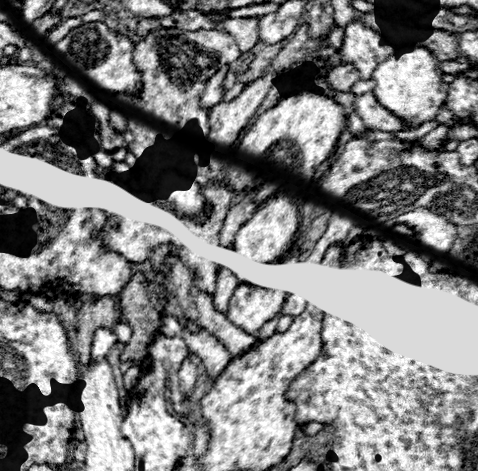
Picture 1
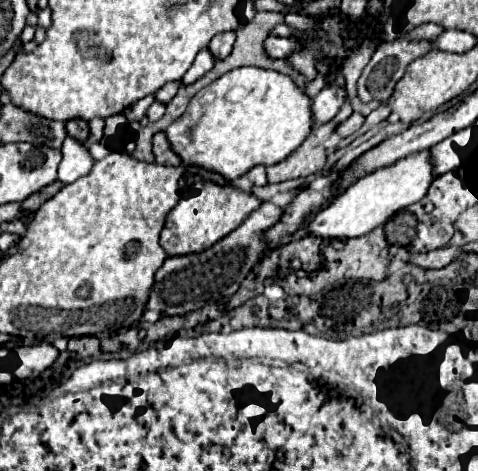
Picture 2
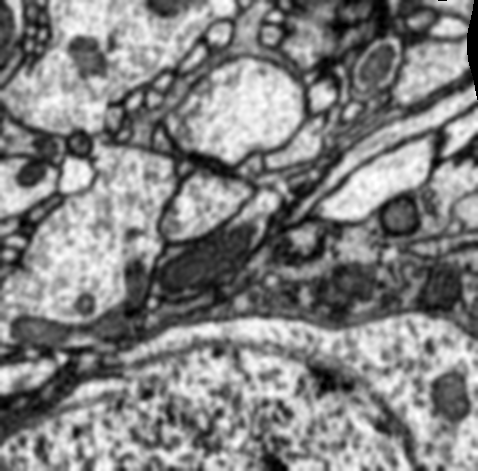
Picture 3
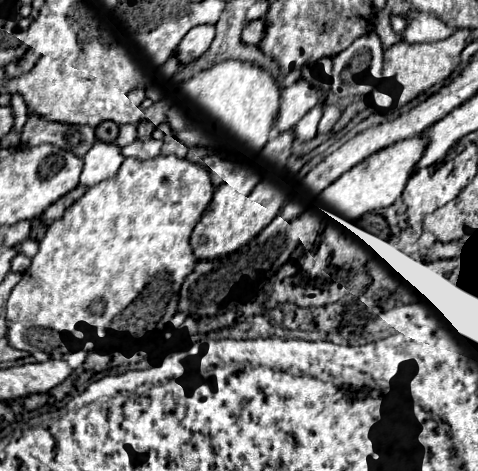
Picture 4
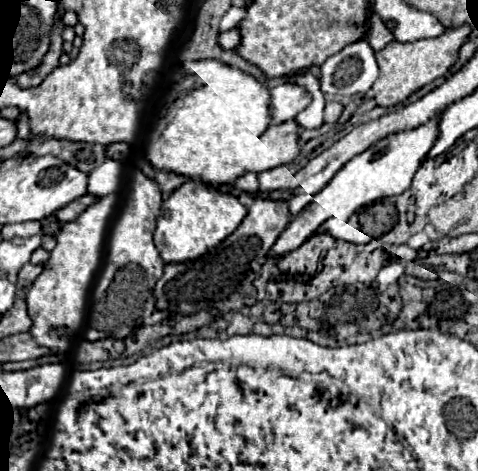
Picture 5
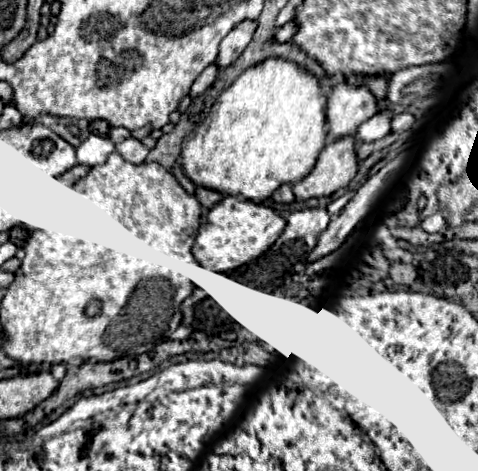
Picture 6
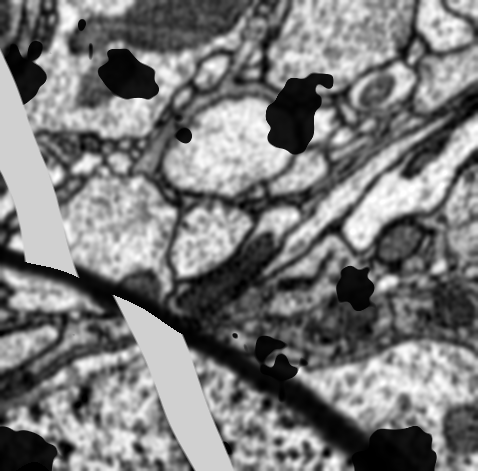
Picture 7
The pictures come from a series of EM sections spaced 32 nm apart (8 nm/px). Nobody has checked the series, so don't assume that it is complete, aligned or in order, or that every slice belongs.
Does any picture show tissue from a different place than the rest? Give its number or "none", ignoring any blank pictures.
1

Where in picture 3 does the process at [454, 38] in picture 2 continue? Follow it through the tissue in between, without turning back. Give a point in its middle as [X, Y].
[448, 27]

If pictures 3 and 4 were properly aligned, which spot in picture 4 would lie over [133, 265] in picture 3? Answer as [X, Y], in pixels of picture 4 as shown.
[155, 285]

